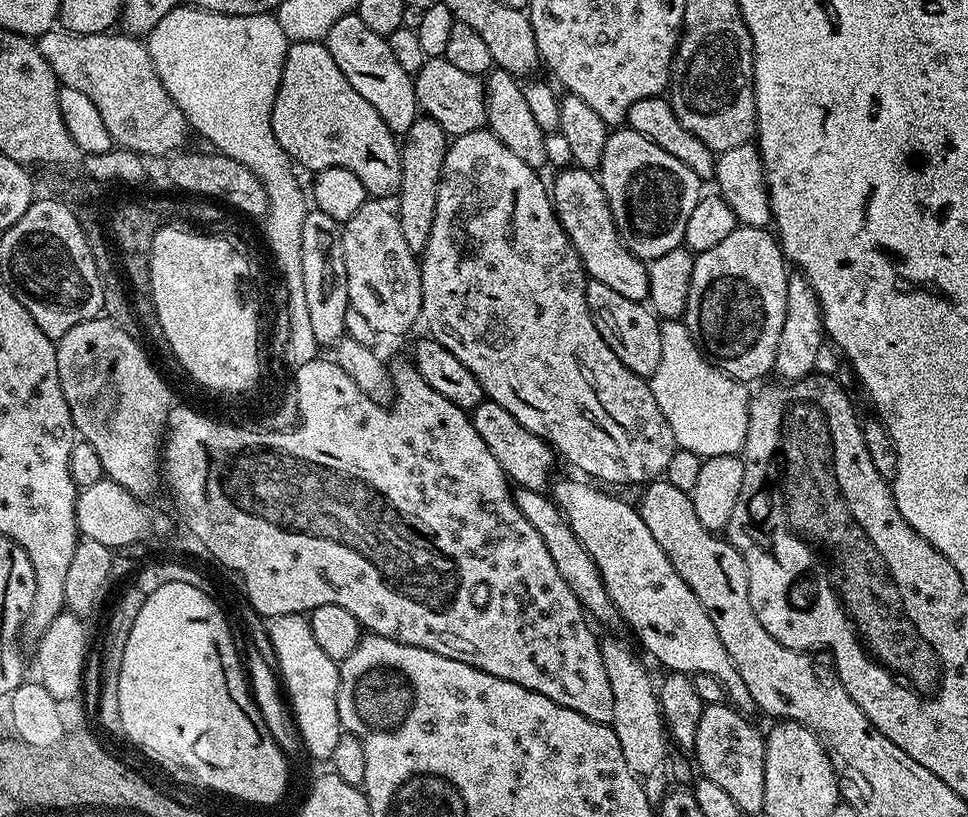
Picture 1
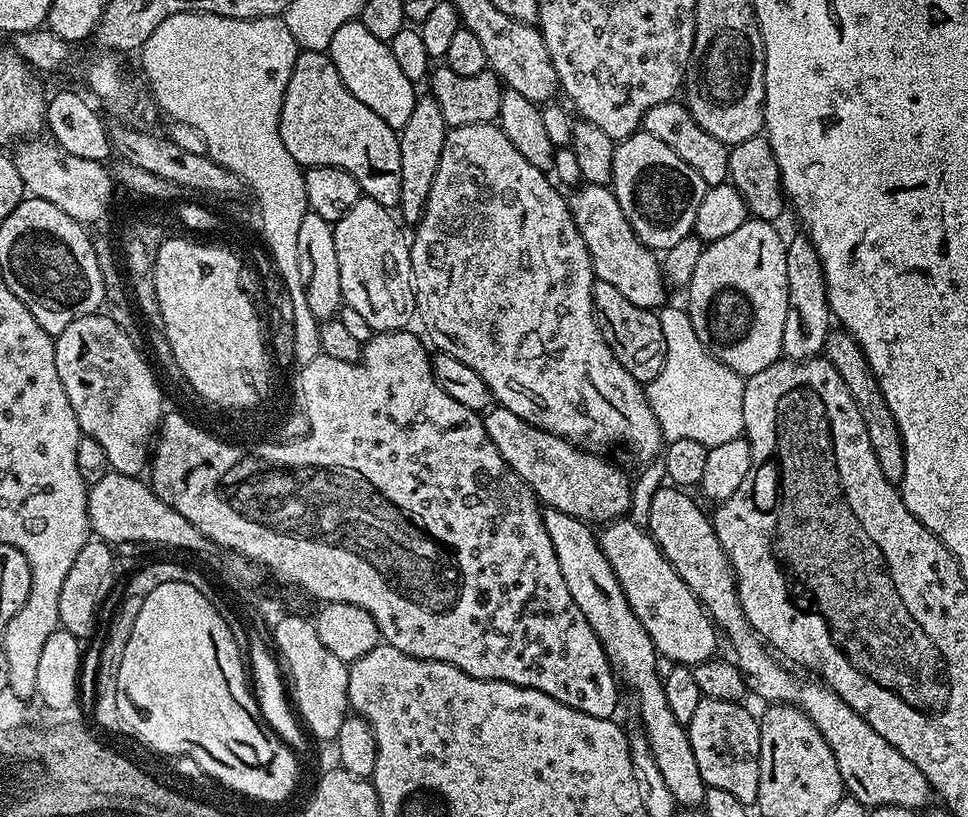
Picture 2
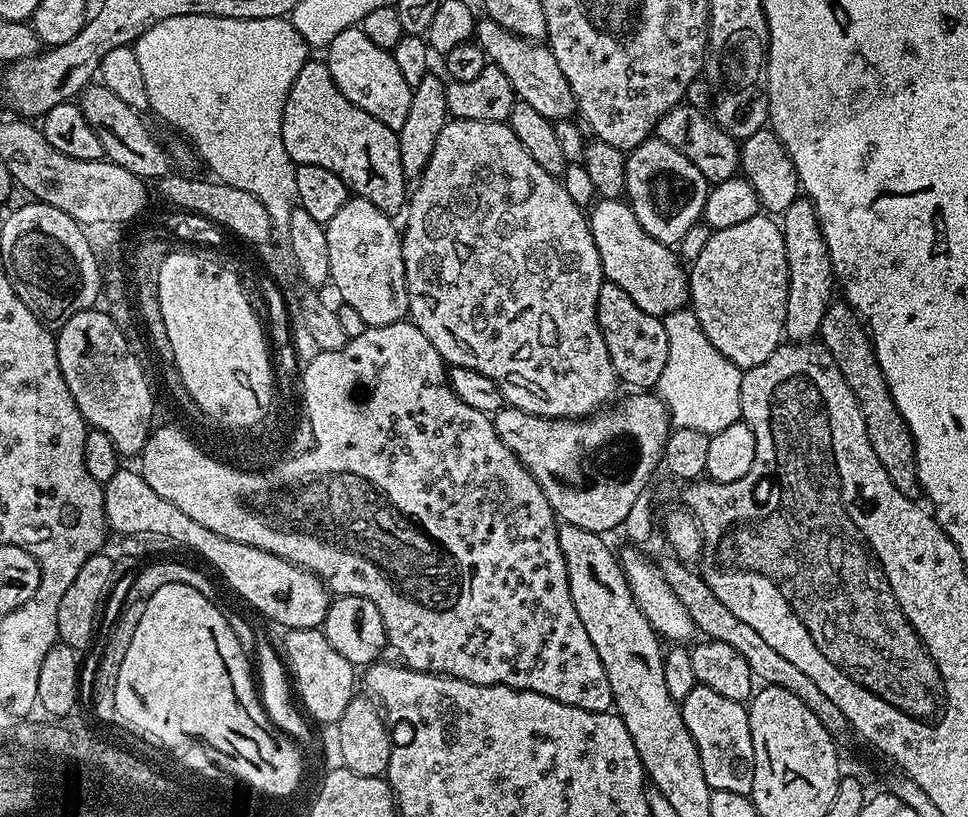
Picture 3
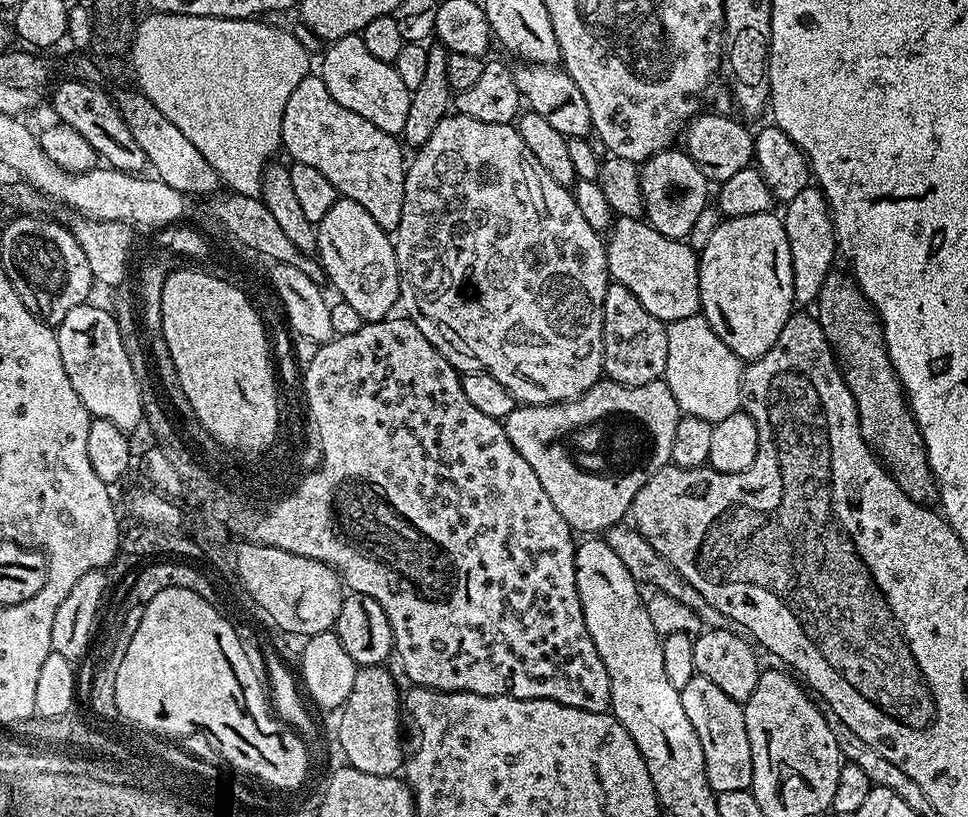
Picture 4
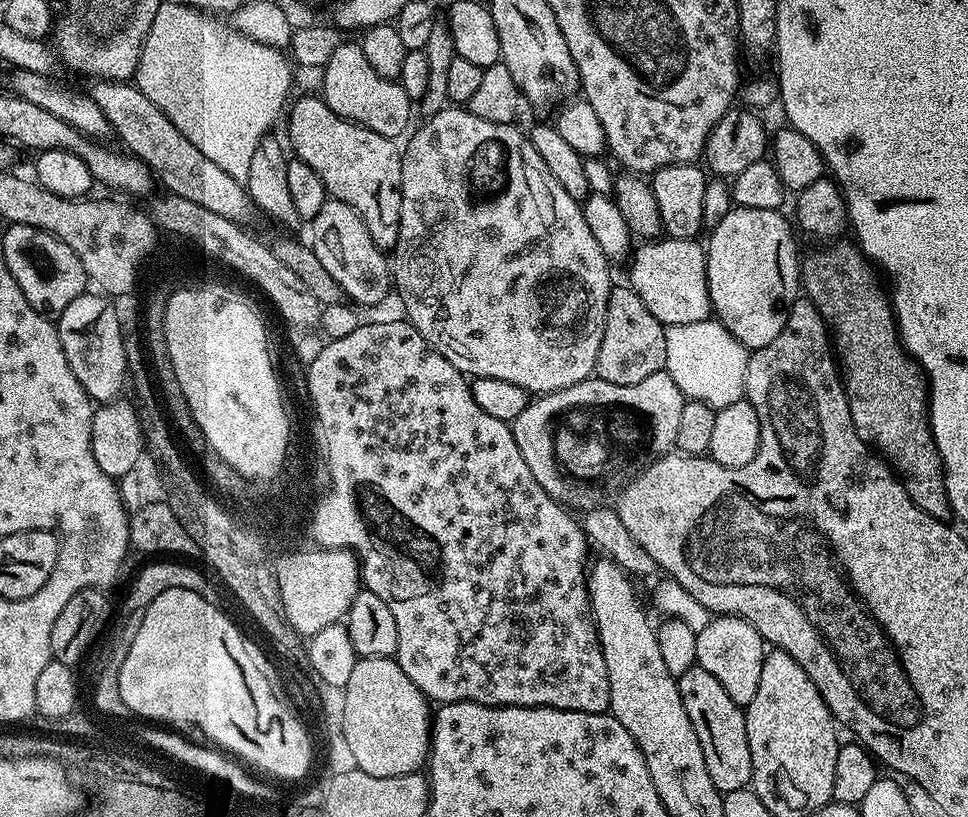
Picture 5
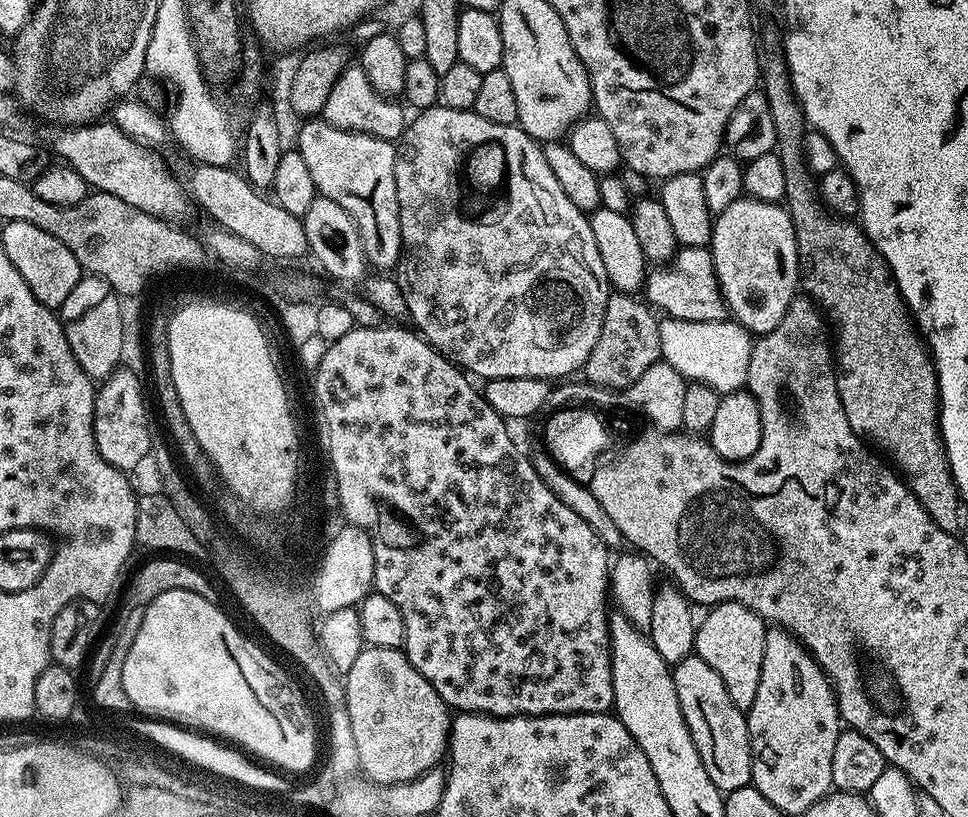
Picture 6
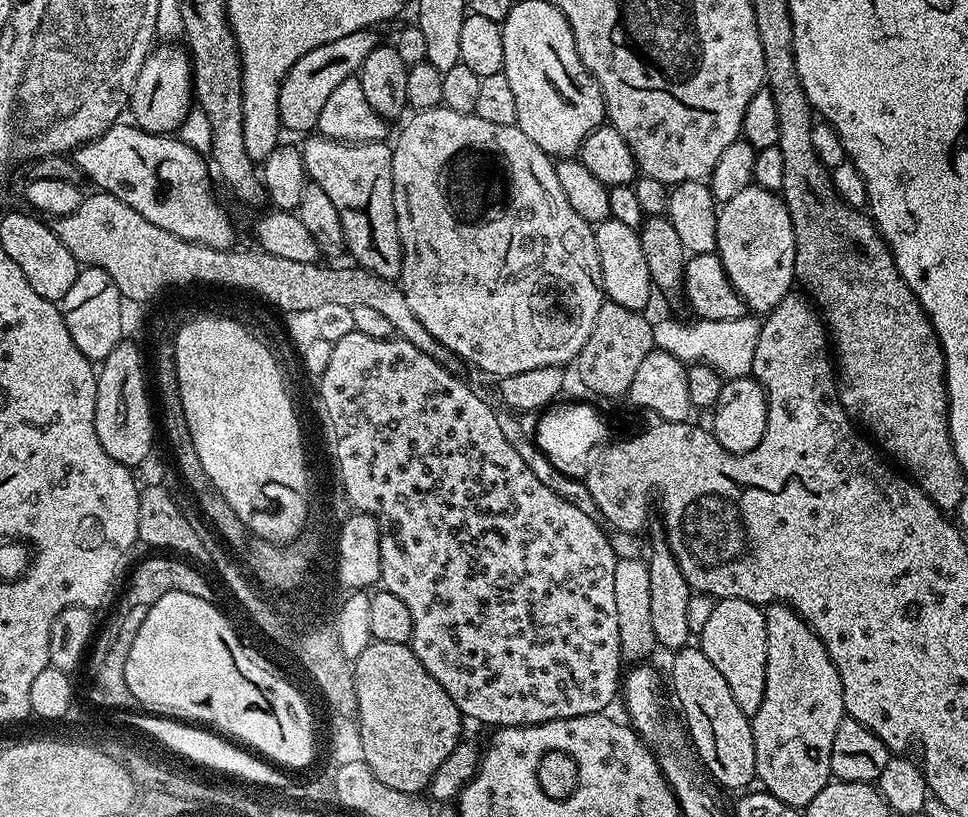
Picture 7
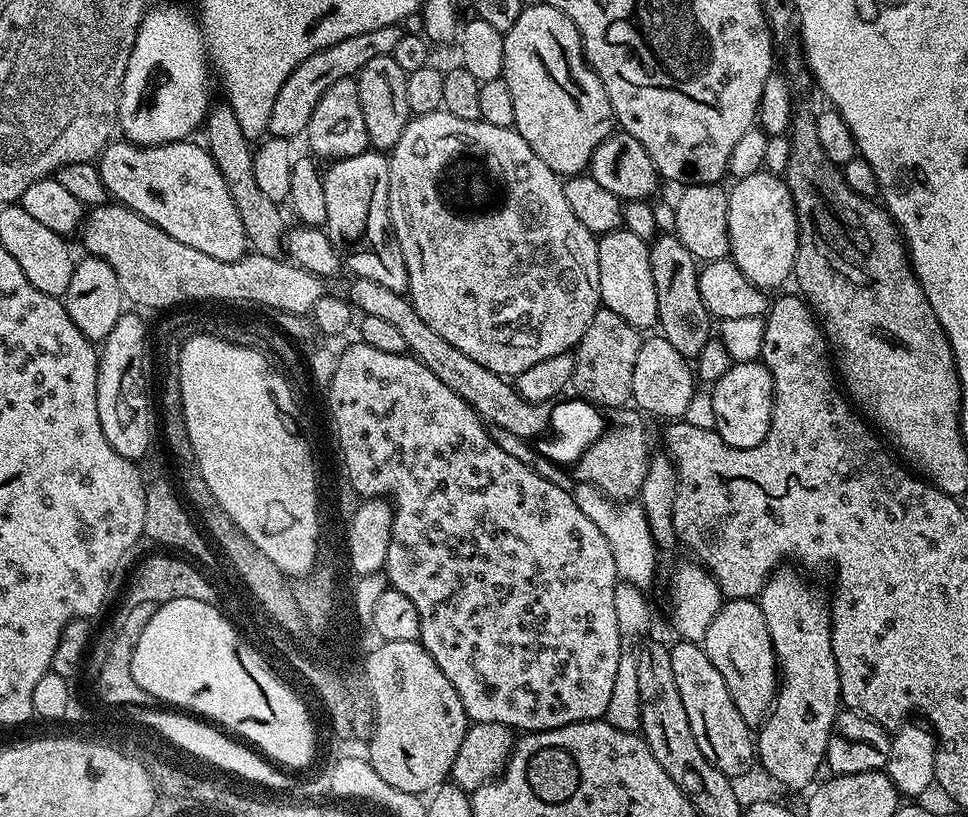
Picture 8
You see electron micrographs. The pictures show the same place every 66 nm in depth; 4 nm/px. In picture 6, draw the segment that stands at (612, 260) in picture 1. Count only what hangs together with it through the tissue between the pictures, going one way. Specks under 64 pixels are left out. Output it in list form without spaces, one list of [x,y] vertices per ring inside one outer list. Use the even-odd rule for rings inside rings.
[[[681,247],[667,266],[656,266],[646,276],[646,300],[665,317],[686,322],[714,322],[725,319],[724,295],[718,286],[712,253],[708,248]]]

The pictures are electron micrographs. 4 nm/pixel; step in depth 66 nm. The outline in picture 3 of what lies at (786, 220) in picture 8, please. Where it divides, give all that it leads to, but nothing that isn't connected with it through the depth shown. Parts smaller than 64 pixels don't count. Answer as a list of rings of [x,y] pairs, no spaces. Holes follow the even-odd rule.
[[[761,214],[754,218],[748,219],[747,222],[741,222],[739,226],[726,226],[726,230],[715,230],[712,233],[710,242],[706,242],[706,246],[702,250],[702,254],[698,254],[696,260],[691,261],[690,271],[688,272],[688,291],[690,293],[690,307],[694,315],[698,318],[698,322],[702,326],[702,330],[706,334],[706,338],[710,338],[710,342],[714,346],[714,350],[718,350],[718,354],[722,354],[730,362],[734,362],[737,368],[747,370],[758,366],[762,362],[766,362],[766,358],[770,358],[770,354],[774,354],[774,350],[779,348],[784,335],[784,319],[786,318],[786,298],[788,297],[788,267],[786,266],[786,246],[784,245],[784,233],[781,225],[776,224],[771,215]]]

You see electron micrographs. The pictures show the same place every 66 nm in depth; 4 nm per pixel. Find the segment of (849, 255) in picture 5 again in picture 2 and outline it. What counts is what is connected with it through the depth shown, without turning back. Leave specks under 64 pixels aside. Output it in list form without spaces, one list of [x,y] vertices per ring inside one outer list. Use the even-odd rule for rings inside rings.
[[[832,330],[829,331],[824,343],[823,355],[832,363],[834,370],[842,374],[842,382],[846,382],[846,390],[850,390],[862,414],[862,422],[866,422],[866,434],[870,434],[870,446],[874,450],[874,458],[878,458],[878,467],[882,469],[882,474],[891,484],[898,486],[906,470],[902,434],[898,430],[898,422],[894,422],[894,414],[890,414],[890,406],[886,406],[886,398],[878,386],[875,374],[866,362],[864,352],[849,332]]]

